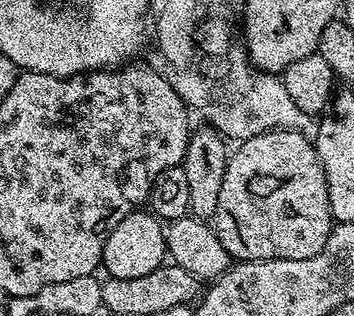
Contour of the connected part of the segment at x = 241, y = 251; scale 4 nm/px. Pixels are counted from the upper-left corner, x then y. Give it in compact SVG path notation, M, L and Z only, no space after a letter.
M266 131L257 137L249 137L238 144L239 147L230 152L225 165L225 181L221 181L221 197L217 197L217 209L213 216L215 235L225 245L232 260L246 261L248 259L288 259L289 261L305 261L305 257L317 257L321 249L329 241L329 233L333 226L331 210L329 209L329 191L325 185L325 169L321 169L321 161L317 157L314 142L300 131Z

